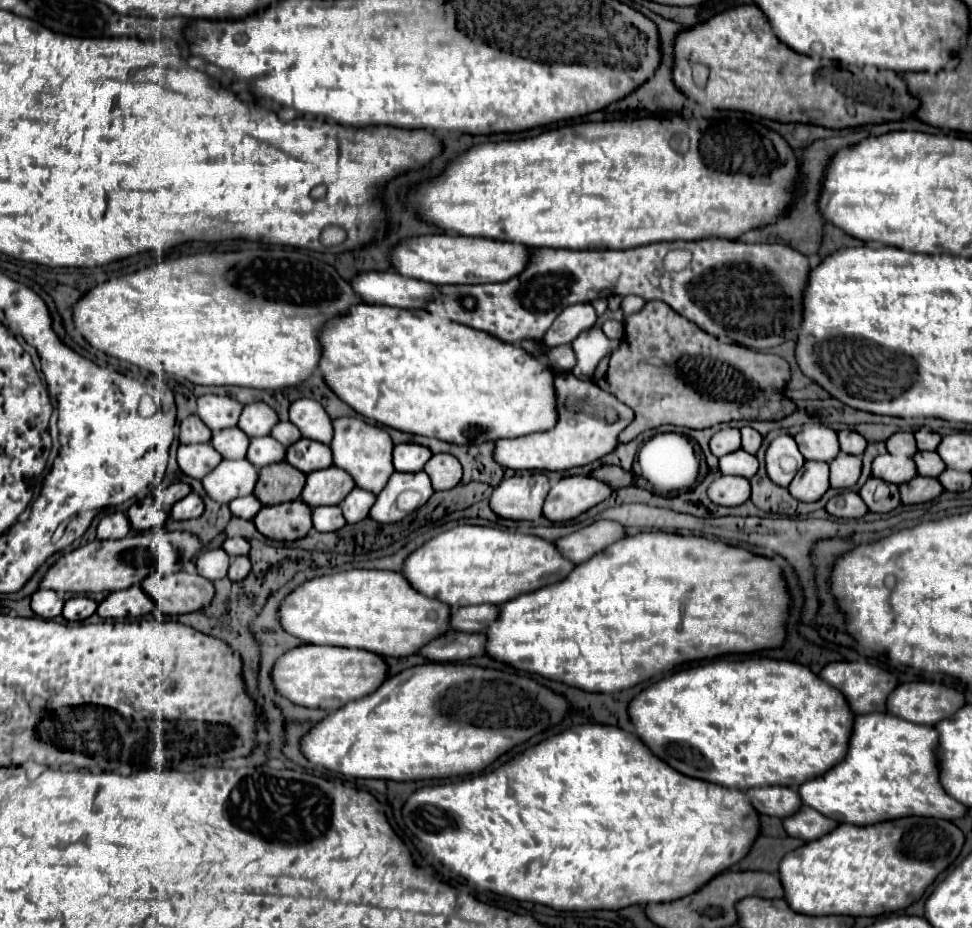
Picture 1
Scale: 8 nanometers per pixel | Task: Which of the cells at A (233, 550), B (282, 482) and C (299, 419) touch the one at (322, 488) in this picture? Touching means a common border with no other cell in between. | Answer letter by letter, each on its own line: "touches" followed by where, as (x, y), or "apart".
A: apart
B: touches (303, 487)
C: apart

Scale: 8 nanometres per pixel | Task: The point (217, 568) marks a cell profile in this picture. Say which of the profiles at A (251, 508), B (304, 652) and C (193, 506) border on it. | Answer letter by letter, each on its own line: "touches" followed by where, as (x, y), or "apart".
A: apart
B: apart
C: apart

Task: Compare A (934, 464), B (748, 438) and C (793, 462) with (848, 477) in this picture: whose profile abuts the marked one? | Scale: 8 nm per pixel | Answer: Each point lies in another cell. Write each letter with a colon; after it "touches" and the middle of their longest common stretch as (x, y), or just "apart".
A: apart
B: apart
C: apart

